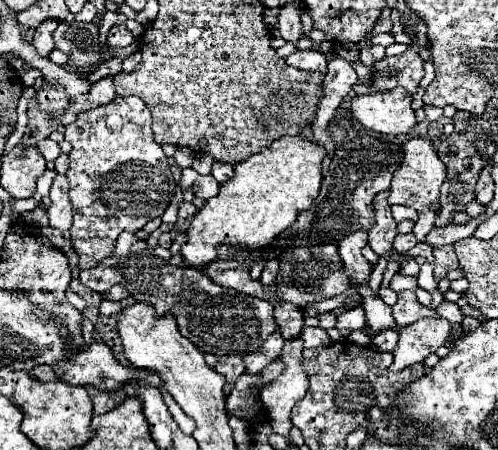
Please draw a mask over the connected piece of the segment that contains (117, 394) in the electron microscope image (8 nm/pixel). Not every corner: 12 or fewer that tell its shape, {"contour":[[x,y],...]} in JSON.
{"contour":[[88,387],[94,413],[102,415],[126,399],[122,389],[98,391]]}

